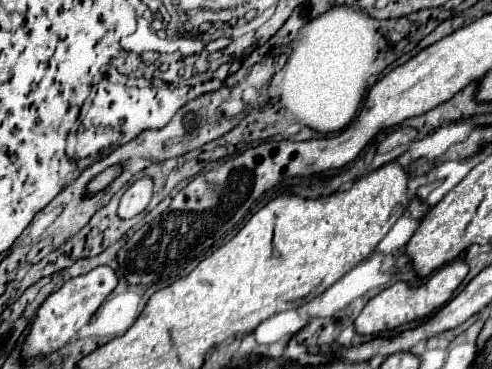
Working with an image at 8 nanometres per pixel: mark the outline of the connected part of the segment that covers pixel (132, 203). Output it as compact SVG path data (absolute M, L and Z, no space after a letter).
M142 177L142 179L134 181L120 199L118 217L120 219L132 219L132 217L140 215L148 207L150 197L152 197L152 179Z

